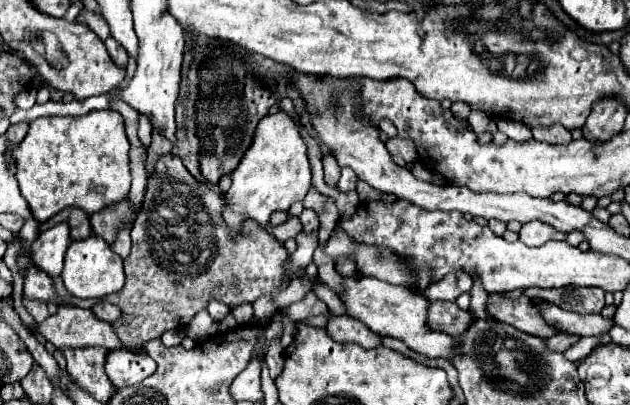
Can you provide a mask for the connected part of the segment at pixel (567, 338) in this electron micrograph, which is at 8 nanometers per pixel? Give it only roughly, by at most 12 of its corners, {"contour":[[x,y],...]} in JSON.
{"contour":[[558,332],[548,338],[548,346],[566,352],[582,336]]}

